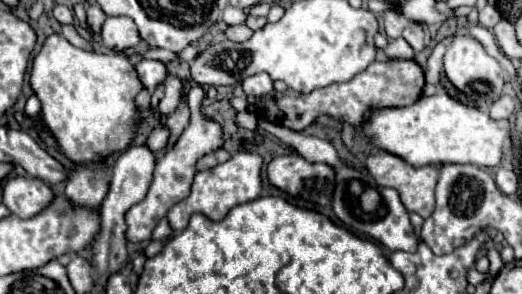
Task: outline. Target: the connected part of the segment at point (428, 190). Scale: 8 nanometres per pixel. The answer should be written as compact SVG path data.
M379 152L379 154L371 154L367 158L367 170L369 174L375 178L375 182L379 186L389 186L395 188L401 194L401 200L405 204L405 208L409 212L417 212L423 218L431 216L433 208L435 208L435 182L437 182L437 166L421 166L415 168L411 164L407 164L403 158L389 154L389 152Z

